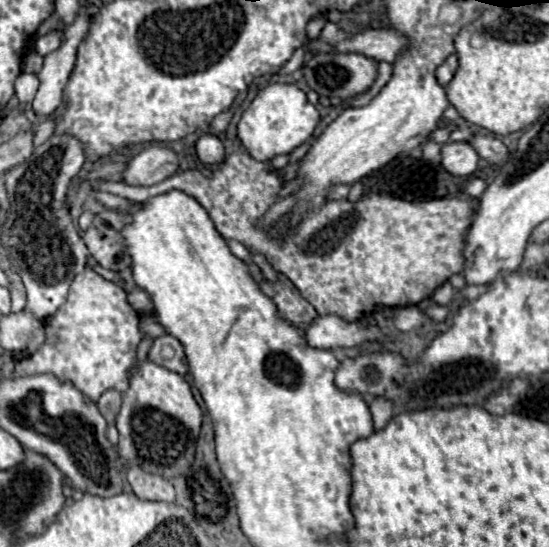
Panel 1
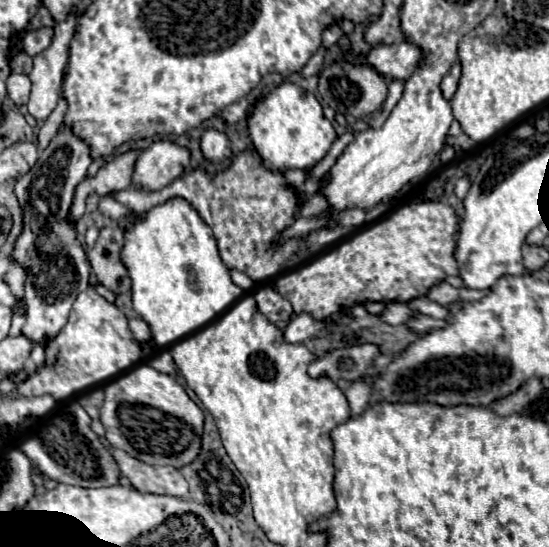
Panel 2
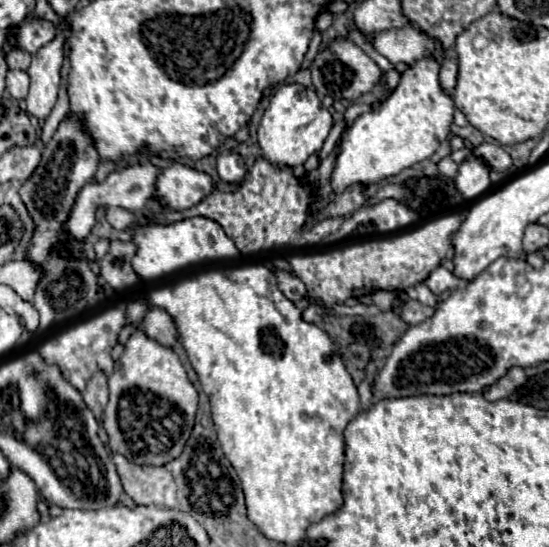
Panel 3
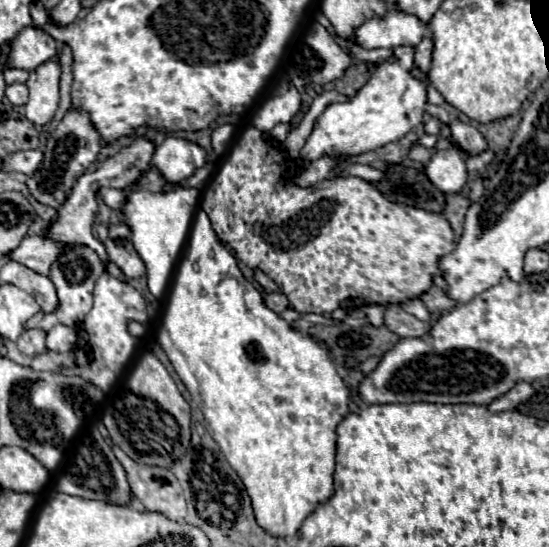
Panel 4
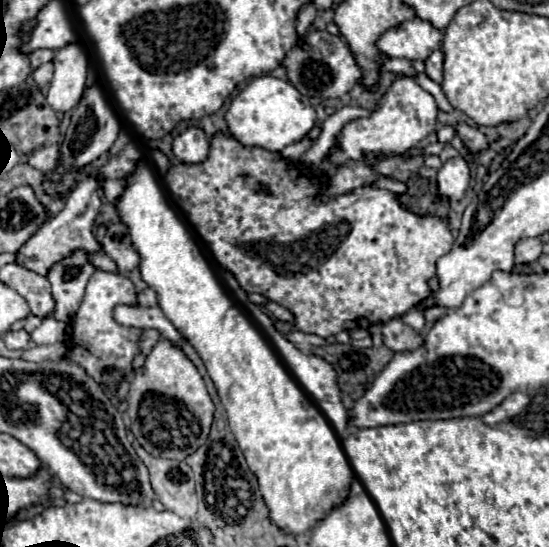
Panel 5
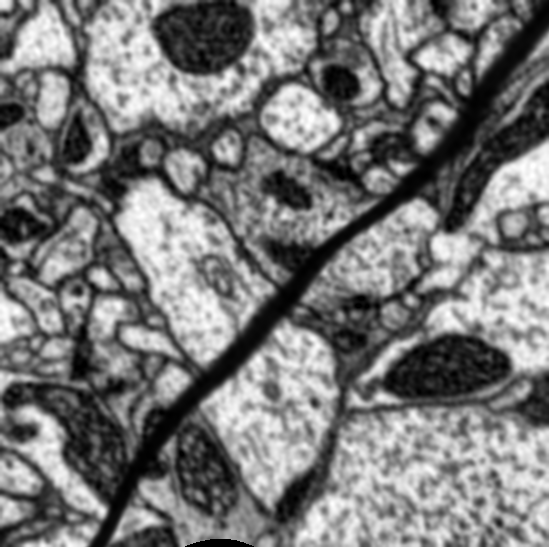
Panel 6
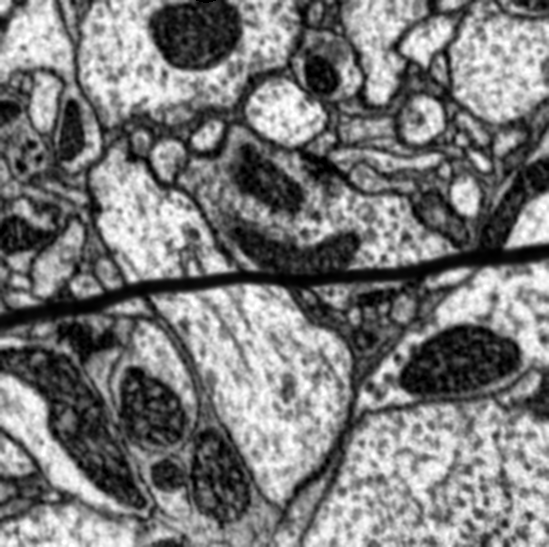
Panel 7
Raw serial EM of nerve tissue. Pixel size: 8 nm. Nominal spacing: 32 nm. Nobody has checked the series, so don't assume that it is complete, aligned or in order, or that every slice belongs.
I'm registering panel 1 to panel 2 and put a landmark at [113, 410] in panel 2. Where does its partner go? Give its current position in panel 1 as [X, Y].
[127, 415]

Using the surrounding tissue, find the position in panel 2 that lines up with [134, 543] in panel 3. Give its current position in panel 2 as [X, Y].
[143, 531]

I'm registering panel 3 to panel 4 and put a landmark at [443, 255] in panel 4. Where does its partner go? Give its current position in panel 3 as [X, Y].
[450, 231]

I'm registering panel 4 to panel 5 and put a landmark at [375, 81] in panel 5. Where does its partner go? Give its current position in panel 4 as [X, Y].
[361, 71]

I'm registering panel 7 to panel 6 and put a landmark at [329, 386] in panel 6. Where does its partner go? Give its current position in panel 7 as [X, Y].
[344, 387]

